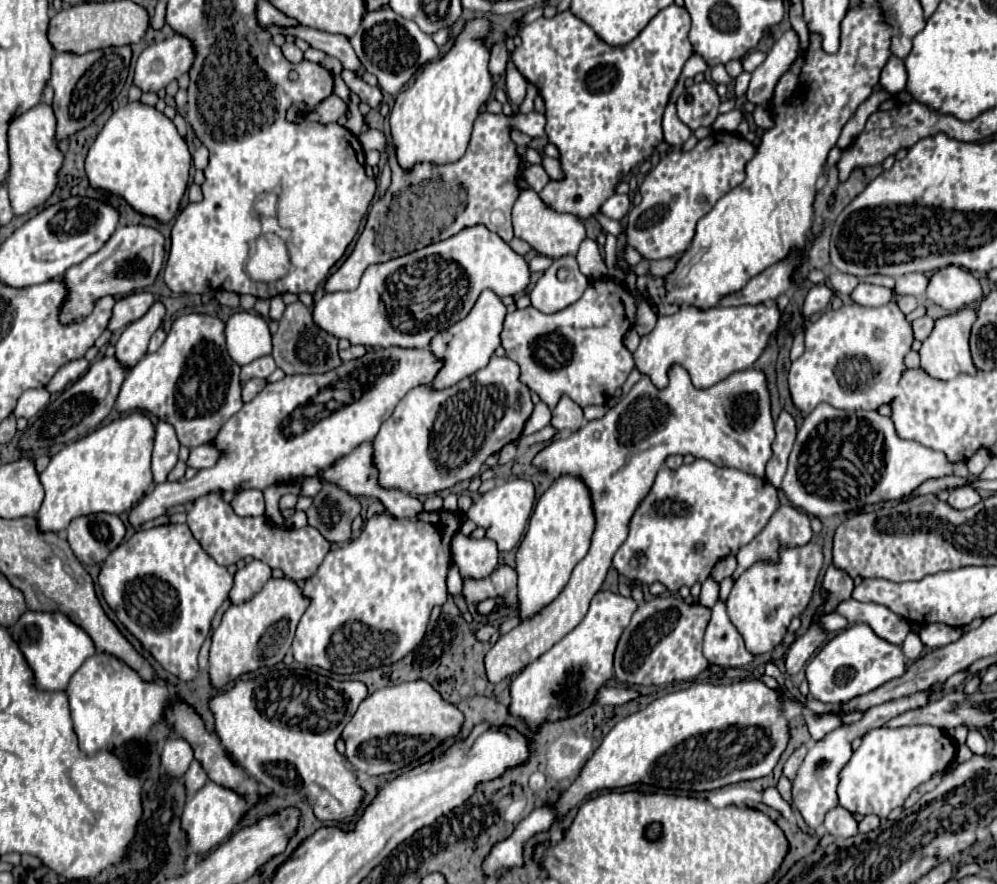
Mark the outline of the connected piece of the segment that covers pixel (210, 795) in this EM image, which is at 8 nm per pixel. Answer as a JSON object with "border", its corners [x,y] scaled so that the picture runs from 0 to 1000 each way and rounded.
{"border":[[[208,885],[188,910],[182,923],[182,934],[190,946],[190,959],[196,964],[210,964],[216,957],[220,957],[236,937],[236,932],[242,928],[242,923],[250,916],[248,905],[244,898],[238,898],[232,891],[220,889],[216,885]]]}

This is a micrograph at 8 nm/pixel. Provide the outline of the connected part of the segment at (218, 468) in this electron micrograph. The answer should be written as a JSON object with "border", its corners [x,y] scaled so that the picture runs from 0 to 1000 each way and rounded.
{"border":[[[370,394],[360,407],[344,410],[340,416],[328,419],[324,423],[296,423],[286,425],[280,432],[268,434],[264,443],[260,443],[252,455],[248,455],[236,471],[232,471],[222,482],[216,495],[216,505],[224,511],[224,516],[214,529],[200,532],[200,536],[194,543],[186,543],[180,550],[168,550],[168,545],[155,548],[155,554],[129,577],[127,588],[131,595],[141,595],[165,581],[172,572],[190,570],[214,554],[264,554],[278,545],[296,543],[302,536],[316,538],[340,516],[350,514],[362,500],[372,500],[378,493],[382,477],[392,471],[400,452],[412,439],[420,434],[432,434],[440,416],[444,416],[444,405],[438,405],[430,394]]]}

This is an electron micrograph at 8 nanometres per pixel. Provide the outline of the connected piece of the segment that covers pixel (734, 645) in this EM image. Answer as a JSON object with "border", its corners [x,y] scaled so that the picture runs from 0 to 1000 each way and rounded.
{"border":[[[723,679],[715,686],[713,704],[707,715],[705,740],[713,751],[723,756],[743,756],[755,747],[755,740],[749,738],[745,722],[733,706]]]}

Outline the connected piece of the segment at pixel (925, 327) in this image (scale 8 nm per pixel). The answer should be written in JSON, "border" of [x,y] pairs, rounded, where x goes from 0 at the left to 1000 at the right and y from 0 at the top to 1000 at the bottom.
{"border":[[[924,357],[924,360],[920,360],[920,362],[916,362],[916,380],[918,380],[918,385],[928,385],[932,378],[934,378],[934,373],[936,373],[936,360],[932,360],[932,357]]]}

